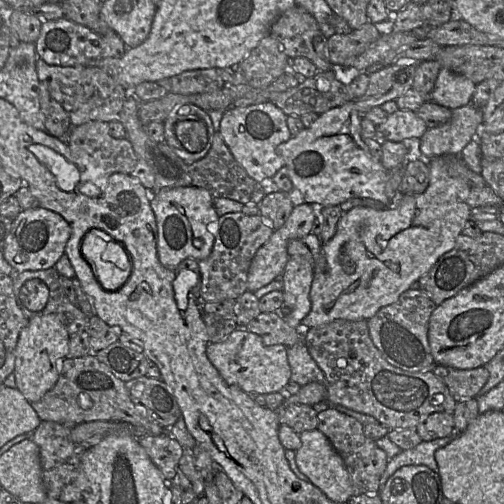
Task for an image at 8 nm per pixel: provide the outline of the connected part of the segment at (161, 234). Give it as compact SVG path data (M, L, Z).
M191 185L163 189L151 196L150 205L157 223L157 254L161 264L174 271L186 258L206 259L213 248L219 219L211 193Z

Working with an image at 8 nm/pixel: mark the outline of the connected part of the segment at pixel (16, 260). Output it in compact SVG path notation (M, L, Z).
M41 206L22 210L13 220L11 231L2 252L12 268L18 271L53 268L65 253L71 232L70 224L57 212Z

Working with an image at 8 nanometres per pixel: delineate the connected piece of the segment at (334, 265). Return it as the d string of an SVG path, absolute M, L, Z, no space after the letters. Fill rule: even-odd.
M442 157L427 158L426 162L430 180L423 193L402 195L397 191L389 207L384 210L354 207L343 213L334 237L323 243L326 271L314 271L310 289L311 309L302 321L303 329L322 326L336 320L370 319L380 309L397 301L440 257L453 249L457 237L462 234L467 221L471 219L472 208L466 203L471 186L462 179L449 176Z

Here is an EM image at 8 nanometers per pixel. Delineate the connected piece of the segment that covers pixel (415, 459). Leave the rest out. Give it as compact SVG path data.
M453 433L444 438L438 438L428 442L422 441L416 447L401 451L388 461L387 467L380 479L379 495L387 480L401 467L410 465L423 465L438 473L438 466L435 460L435 452L449 444L458 433Z

